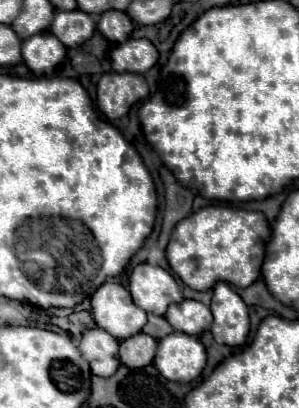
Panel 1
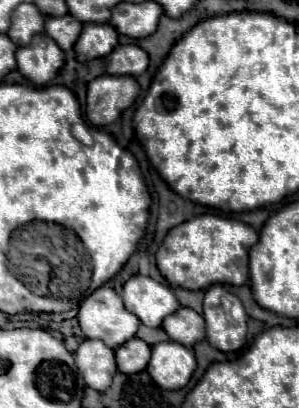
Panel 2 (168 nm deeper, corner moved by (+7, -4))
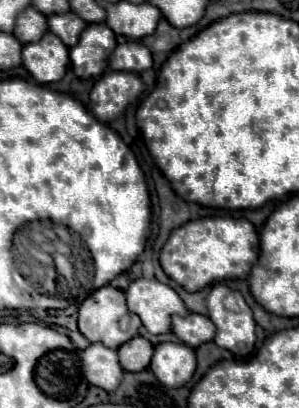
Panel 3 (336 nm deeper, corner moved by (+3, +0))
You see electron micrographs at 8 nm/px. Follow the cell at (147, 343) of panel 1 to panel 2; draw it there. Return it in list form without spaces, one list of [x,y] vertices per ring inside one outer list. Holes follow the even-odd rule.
[[[131,338],[121,348],[115,350],[117,370],[123,374],[137,374],[145,370],[145,366],[149,364],[149,356],[151,356],[149,344],[145,344],[141,338]]]

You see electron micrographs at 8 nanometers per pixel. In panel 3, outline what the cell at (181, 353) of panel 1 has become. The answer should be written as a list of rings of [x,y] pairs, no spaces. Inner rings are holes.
[[[163,342],[155,346],[151,360],[151,372],[167,388],[179,388],[193,378],[195,372],[195,350],[179,342]]]

